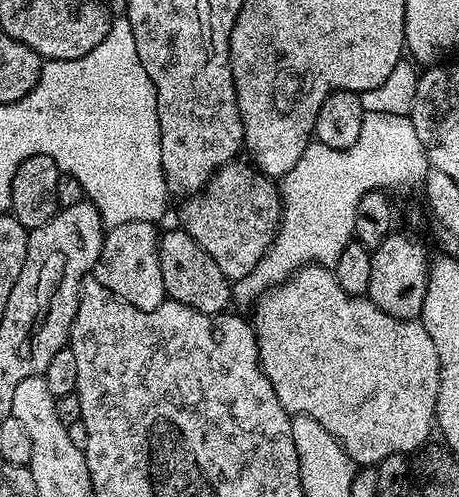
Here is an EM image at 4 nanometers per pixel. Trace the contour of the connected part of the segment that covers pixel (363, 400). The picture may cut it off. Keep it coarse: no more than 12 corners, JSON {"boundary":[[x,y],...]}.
{"boundary":[[323,265],[256,300],[261,372],[357,465],[416,452],[420,322]]}

